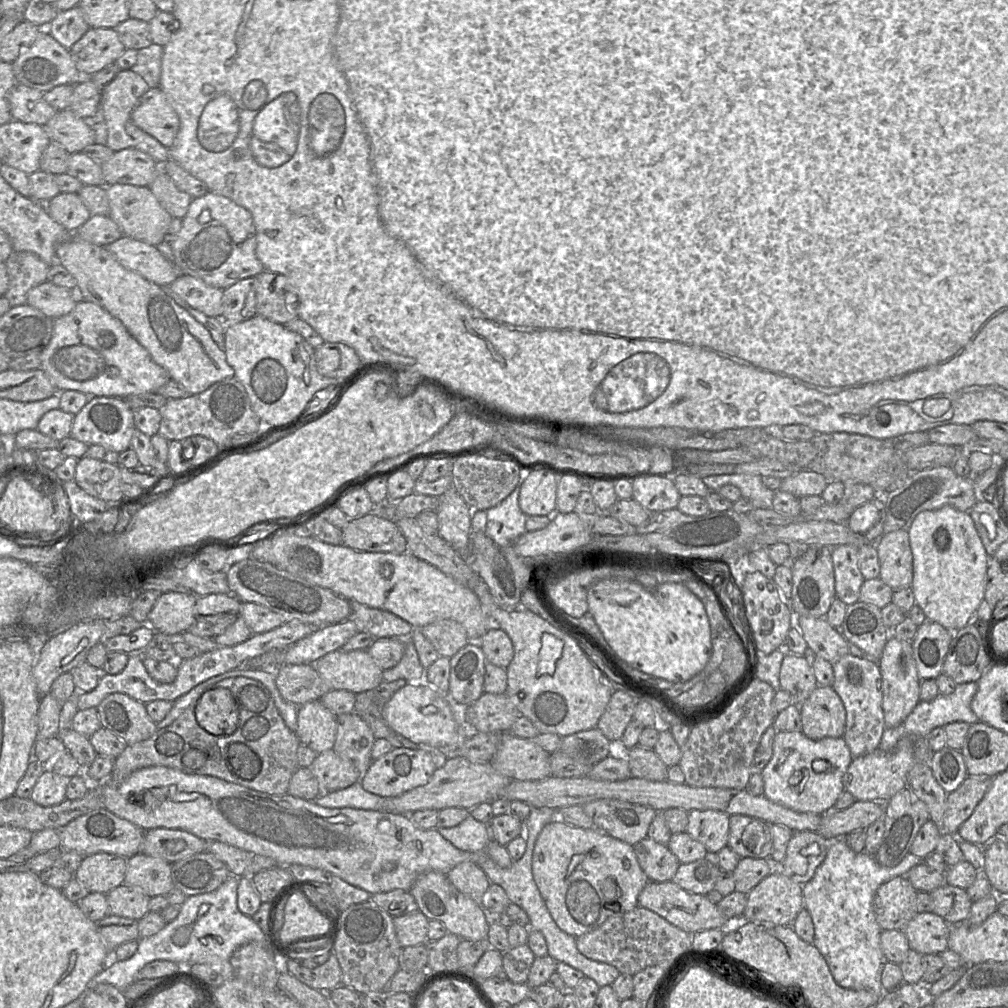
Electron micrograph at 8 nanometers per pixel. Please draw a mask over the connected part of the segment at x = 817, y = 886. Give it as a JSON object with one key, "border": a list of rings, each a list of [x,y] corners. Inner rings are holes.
{"border":[[[844,838],[830,842],[825,859],[817,867],[814,876],[803,885],[803,899],[804,908],[810,913],[814,924],[813,944],[825,958],[834,980],[840,986],[854,990],[872,990],[879,995],[884,993],[881,974],[887,961],[880,947],[882,929],[876,921],[874,897],[882,884],[907,874],[911,868],[924,862],[924,858],[909,852],[897,866],[883,867],[876,861],[875,855],[865,851],[854,852]]]}

